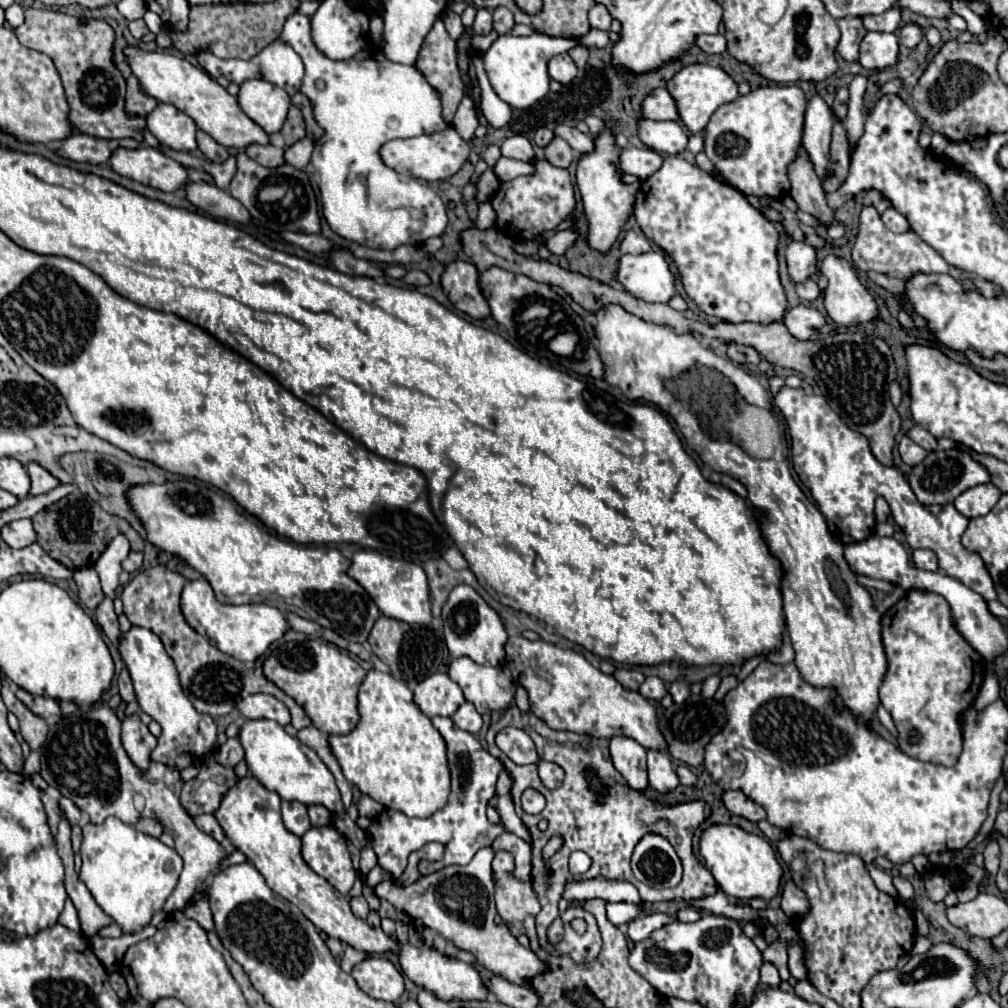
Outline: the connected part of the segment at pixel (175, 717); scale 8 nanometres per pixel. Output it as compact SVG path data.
M132 626L130 632L120 636L120 656L134 682L134 692L140 710L152 716L162 726L162 734L158 738L156 748L150 752L150 758L170 768L184 770L196 764L194 758L204 758L214 752L218 738L216 722L208 714L198 714L198 710L190 704L190 700L182 692L176 664L168 656L160 638L152 634L152 630Z

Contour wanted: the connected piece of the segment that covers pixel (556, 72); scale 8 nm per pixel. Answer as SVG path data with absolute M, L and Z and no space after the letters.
M556 54L548 62L548 74L560 84L568 84L576 76L576 64L568 54Z

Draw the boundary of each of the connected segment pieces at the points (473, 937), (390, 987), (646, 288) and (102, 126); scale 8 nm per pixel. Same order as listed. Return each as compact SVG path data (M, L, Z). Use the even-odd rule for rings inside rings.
M490 846L478 850L474 854L474 858L466 864L466 866L446 866L444 870L424 876L418 882L414 882L408 888L400 888L394 882L380 882L378 888L378 898L386 898L388 902L394 904L394 908L400 914L406 914L406 918L412 918L416 924L424 924L430 926L432 930L436 930L438 934L442 934L446 940L452 940L458 948L462 950L472 950L478 958L478 966L484 966L488 970L492 970L494 974L500 974L502 978L506 978L512 984L526 984L532 978L546 974L552 970L552 966L542 960L536 952L532 952L530 946L522 946L506 928L506 924L496 924L494 916L496 916L496 904L494 904L494 882L492 882L492 860L494 860L494 850Z
M370 956L352 968L358 988L374 1000L398 1002L404 992L402 972L384 956Z
M648 252L620 258L618 280L634 298L666 304L676 294L676 280L660 252Z
M28 8L24 24L16 28L16 36L22 46L48 54L56 64L70 102L70 122L76 132L94 138L134 138L140 144L144 142L146 120L124 116L126 82L112 64L114 30L104 20L80 24L74 16L60 10Z

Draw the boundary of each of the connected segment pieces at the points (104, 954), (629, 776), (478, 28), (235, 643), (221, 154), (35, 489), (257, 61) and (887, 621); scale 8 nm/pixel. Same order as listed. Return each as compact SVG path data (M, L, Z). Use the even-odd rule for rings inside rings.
M146 926L146 928L142 928L140 932L134 932L134 934L126 934L126 936L122 936L122 938L94 938L92 942L92 948L94 948L94 954L102 960L102 962L106 962L106 964L110 964L110 962L120 962L120 958L124 956L124 952L126 952L126 948L128 946L132 946L132 944L136 944L136 942L140 942L140 940L146 940L146 938L150 938L152 934L156 932L156 928L154 926Z
M614 736L610 740L610 754L616 770L626 778L632 788L644 790L648 786L646 750L636 740Z
M484 8L478 10L472 30L474 30L474 34L482 34L482 36L492 32L492 14L490 14L490 10L484 10Z
M206 578L188 582L182 590L182 614L186 618L186 622L202 636L208 638L208 642L212 646L216 646L220 652L234 656L236 660L242 662L254 662L260 656L264 656L264 652L268 650L268 646L276 640L280 640L290 624L286 620L286 616L274 608L274 606L266 606L266 604L246 604L246 606L232 606L232 604L222 604L216 600L212 586L208 584Z
M198 130L198 148L202 150L202 154L212 160L212 162L224 162L230 154L228 154L228 148L224 148L222 144L218 144L210 134Z
M28 462L26 466L30 480L32 480L32 488L30 488L30 496L38 496L38 494L46 494L52 488L56 488L60 484L60 480L56 476L52 476L44 466L40 466L38 462Z
M274 40L272 44L268 44L260 54L252 56L250 60L240 60L240 58L234 58L234 60L222 60L222 58L216 58L212 52L204 50L204 52L198 52L198 64L212 76L212 78L218 78L218 76L226 76L230 82L236 82L236 84L242 84L246 80L252 80L252 78L264 78L266 82L286 90L290 96L296 94L300 90L300 84L302 84L302 78L304 78L304 64L302 64L302 58L294 52L292 46L288 46L286 42L282 40Z
M910 590L902 600L898 600L882 616L882 640L888 658L888 672L880 686L880 702L890 712L894 726L898 730L898 746L904 754L918 758L922 762L932 762L940 766L952 766L962 750L960 714L974 702L978 688L982 686L986 662L984 658L968 646L964 636L954 628L948 604L938 594L928 594L920 590ZM916 728L920 732L920 742L910 744L908 732Z

